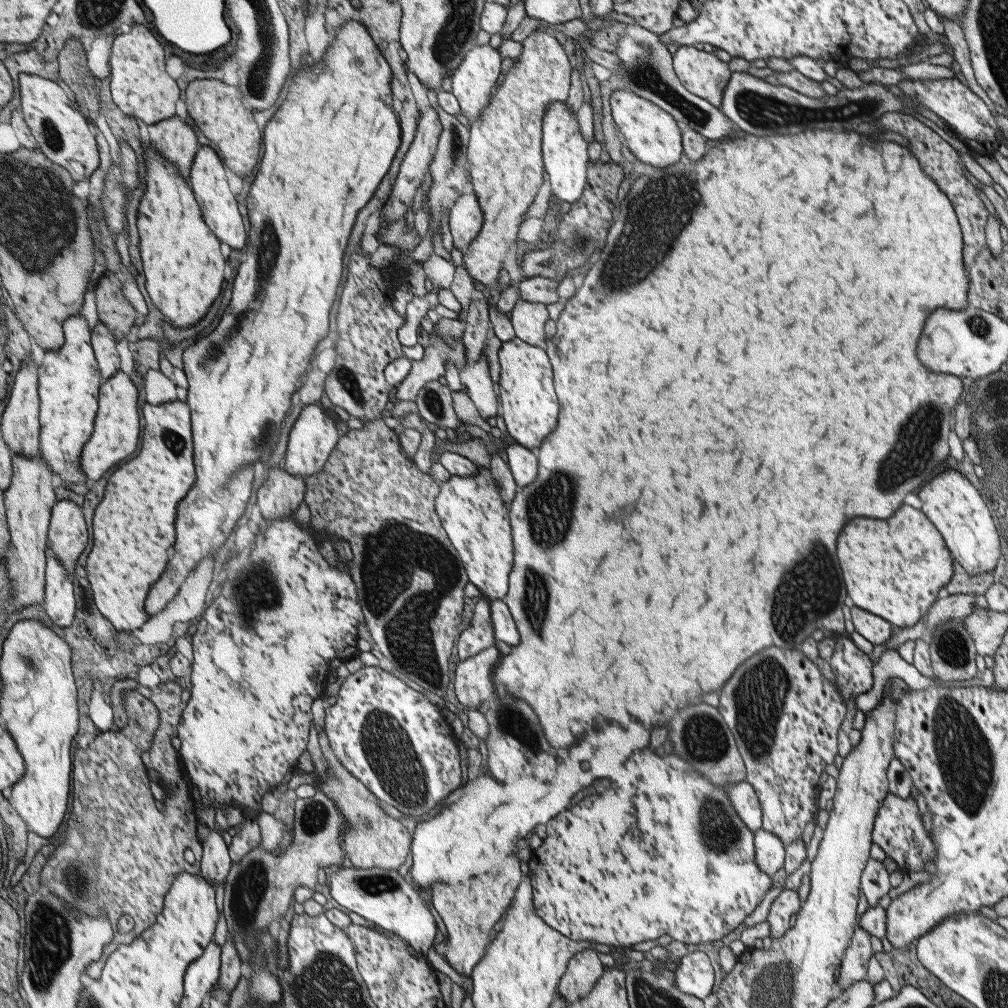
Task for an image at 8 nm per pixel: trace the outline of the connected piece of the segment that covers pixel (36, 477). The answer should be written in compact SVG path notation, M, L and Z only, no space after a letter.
M16 454L14 457L15 475L12 487L6 491L8 520L12 529L12 549L4 562L8 564L13 580L14 595L12 609L22 611L26 606L44 604L47 597L47 570L50 561L51 526L54 518L54 506L58 505L58 494L54 488L54 469L40 454L36 457L27 457Z

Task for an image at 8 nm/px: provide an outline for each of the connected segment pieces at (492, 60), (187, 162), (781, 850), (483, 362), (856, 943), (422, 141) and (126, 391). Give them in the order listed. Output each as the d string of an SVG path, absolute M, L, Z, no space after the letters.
M476 46L474 49L468 51L464 57L463 64L456 68L455 73L452 74L452 94L456 96L459 105L461 106L461 112L466 116L470 116L471 120L478 120L479 116L490 104L498 86L498 78L500 78L500 62L503 62L500 58L500 54L488 46Z
M177 114L158 124L149 125L149 136L150 144L178 165L186 178L190 178L202 148L194 126Z
M763 828L754 832L755 835L755 861L762 870L774 876L785 863L785 844Z
M481 354L480 360L470 362L460 369L462 392L468 394L476 405L479 415L488 419L498 413L499 395L492 382L487 358Z
M858 926L852 935L851 943L848 945L846 956L840 967L840 976L838 976L841 991L854 985L854 982L867 978L868 962L874 955L871 937L871 934L863 930L861 926Z
M432 107L421 114L420 120L418 120L418 130L416 130L416 138L412 141L408 153L404 155L404 161L399 168L398 176L394 181L393 190L391 191L392 197L390 199L390 205L386 208L386 214L384 219L398 220L408 212L408 208L414 206L414 198L416 198L416 192L422 188L426 176L429 172L429 164L434 161L434 156L437 152L438 141L443 126L439 119L439 114Z
M126 372L116 373L110 380L106 380L101 393L101 409L96 423L93 438L88 442L83 452L83 469L91 482L102 480L112 468L122 464L124 460L132 458L132 454L140 448L142 438L142 414L138 404L140 392L134 380Z

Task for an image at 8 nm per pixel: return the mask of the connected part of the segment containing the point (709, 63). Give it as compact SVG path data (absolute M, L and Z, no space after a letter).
M684 44L679 45L672 58L675 73L692 94L716 108L723 105L723 92L731 80L728 63L718 60L714 52L702 52Z

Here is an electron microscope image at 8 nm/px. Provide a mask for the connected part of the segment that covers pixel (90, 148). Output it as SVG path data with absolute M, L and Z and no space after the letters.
M23 74L19 84L22 93L23 111L26 120L39 139L39 149L46 153L54 162L71 170L73 177L80 180L89 180L92 174L100 168L100 146L96 134L90 130L90 120L80 110L72 106L68 92L54 80Z

